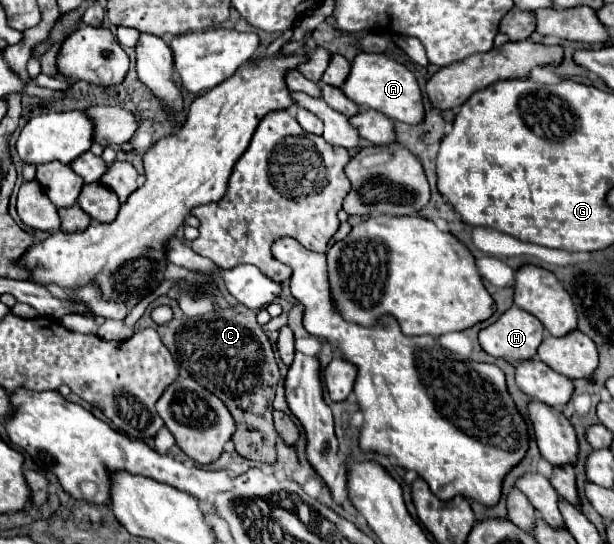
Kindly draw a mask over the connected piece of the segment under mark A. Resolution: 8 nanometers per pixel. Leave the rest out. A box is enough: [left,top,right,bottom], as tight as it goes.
[341,52,425,124]

